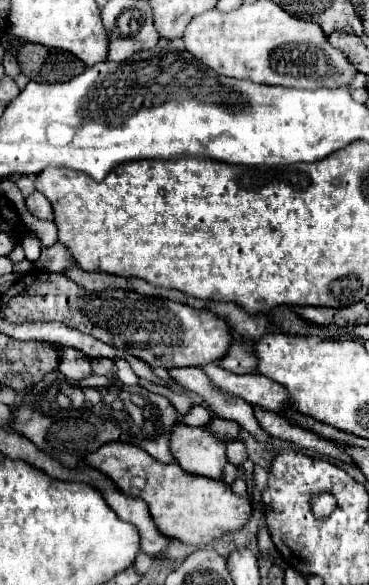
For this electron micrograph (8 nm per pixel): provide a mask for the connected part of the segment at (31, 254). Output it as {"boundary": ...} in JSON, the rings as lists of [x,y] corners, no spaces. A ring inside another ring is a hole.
{"boundary":[[[27,236],[23,240],[23,250],[25,250],[25,258],[29,262],[35,262],[39,258],[39,254],[41,254],[41,242],[35,236]]]}

